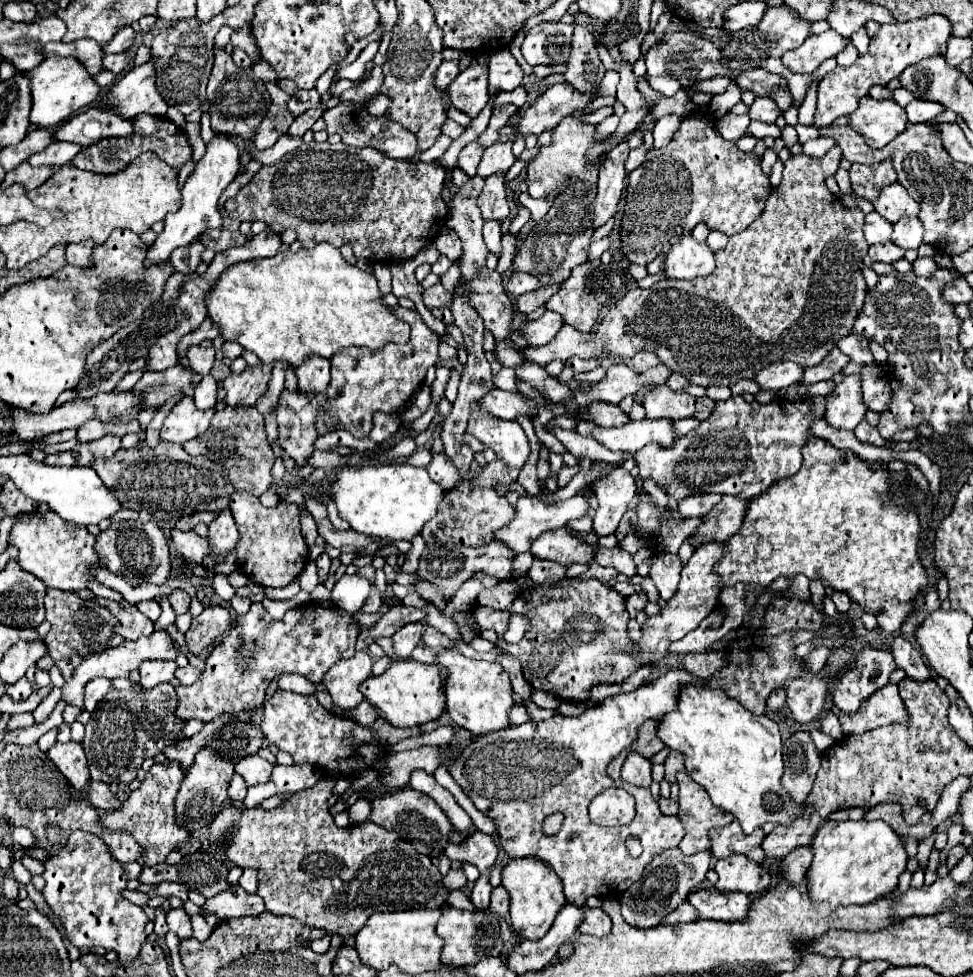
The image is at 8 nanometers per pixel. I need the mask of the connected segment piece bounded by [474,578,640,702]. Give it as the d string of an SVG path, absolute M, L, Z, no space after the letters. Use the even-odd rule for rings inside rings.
M596 578L580 580L562 588L532 586L518 590L516 600L504 612L476 606L474 620L480 630L496 630L498 646L520 660L524 678L534 690L554 694L562 700L588 700L592 686L602 682L624 682L630 674L634 674L634 670L640 668L632 654L612 652L612 648L634 650L634 642L628 638L626 630L626 600ZM512 614L522 614L530 620L530 630L518 644L508 644L502 638L508 630L508 620Z

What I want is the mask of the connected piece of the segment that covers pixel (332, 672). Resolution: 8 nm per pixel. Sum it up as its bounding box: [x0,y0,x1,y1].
[322,652,372,718]

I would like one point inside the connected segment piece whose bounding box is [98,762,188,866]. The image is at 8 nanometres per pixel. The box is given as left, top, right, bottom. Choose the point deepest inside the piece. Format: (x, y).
(148, 813)

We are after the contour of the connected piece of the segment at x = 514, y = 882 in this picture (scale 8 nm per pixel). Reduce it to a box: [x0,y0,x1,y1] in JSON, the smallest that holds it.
[502,858,566,940]

